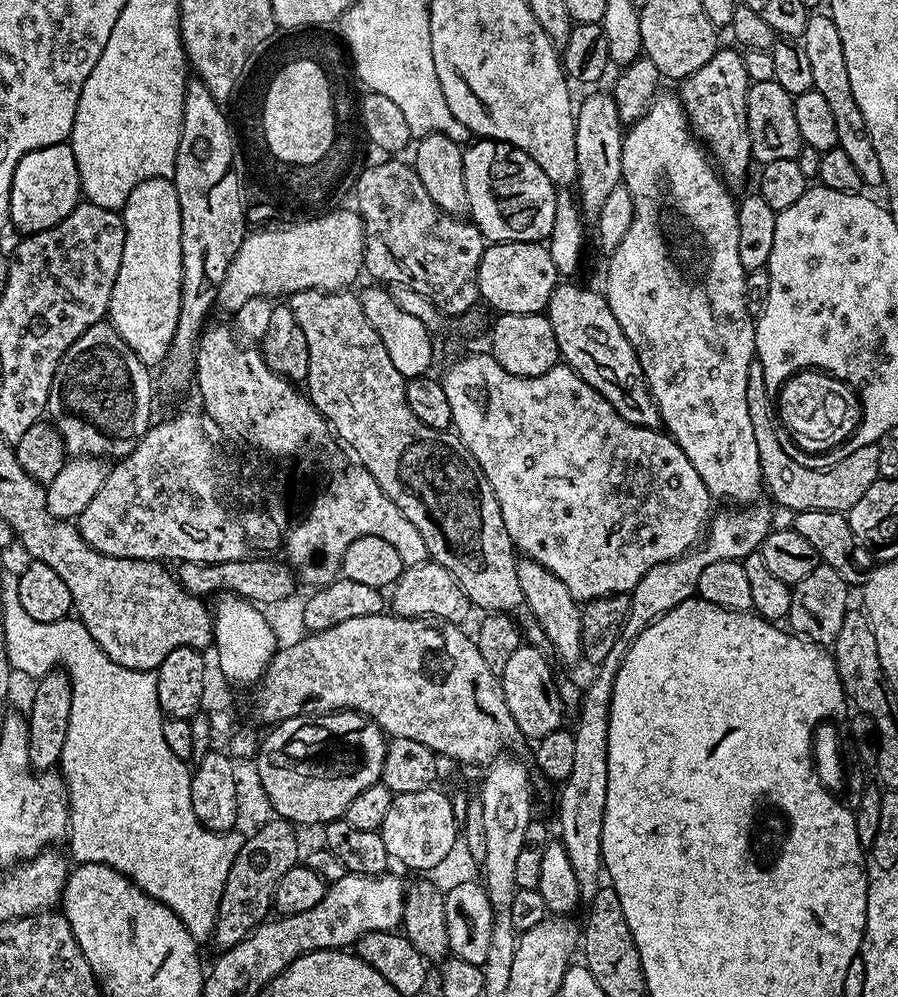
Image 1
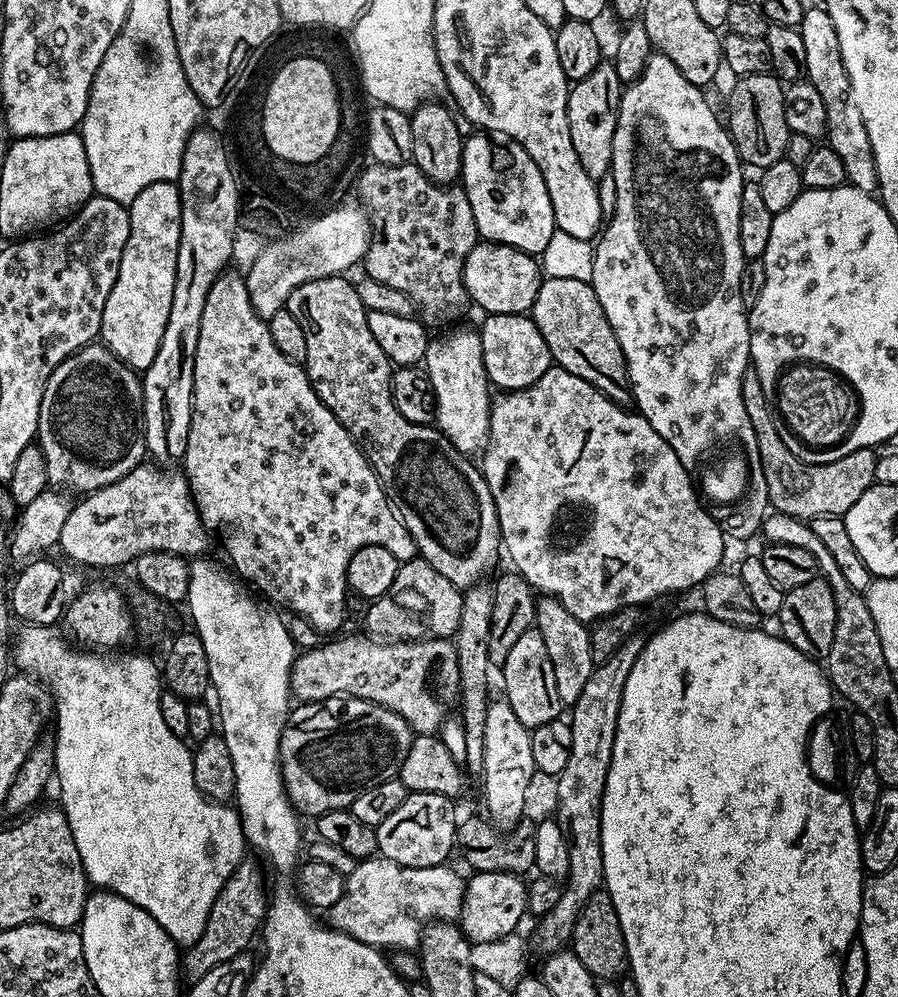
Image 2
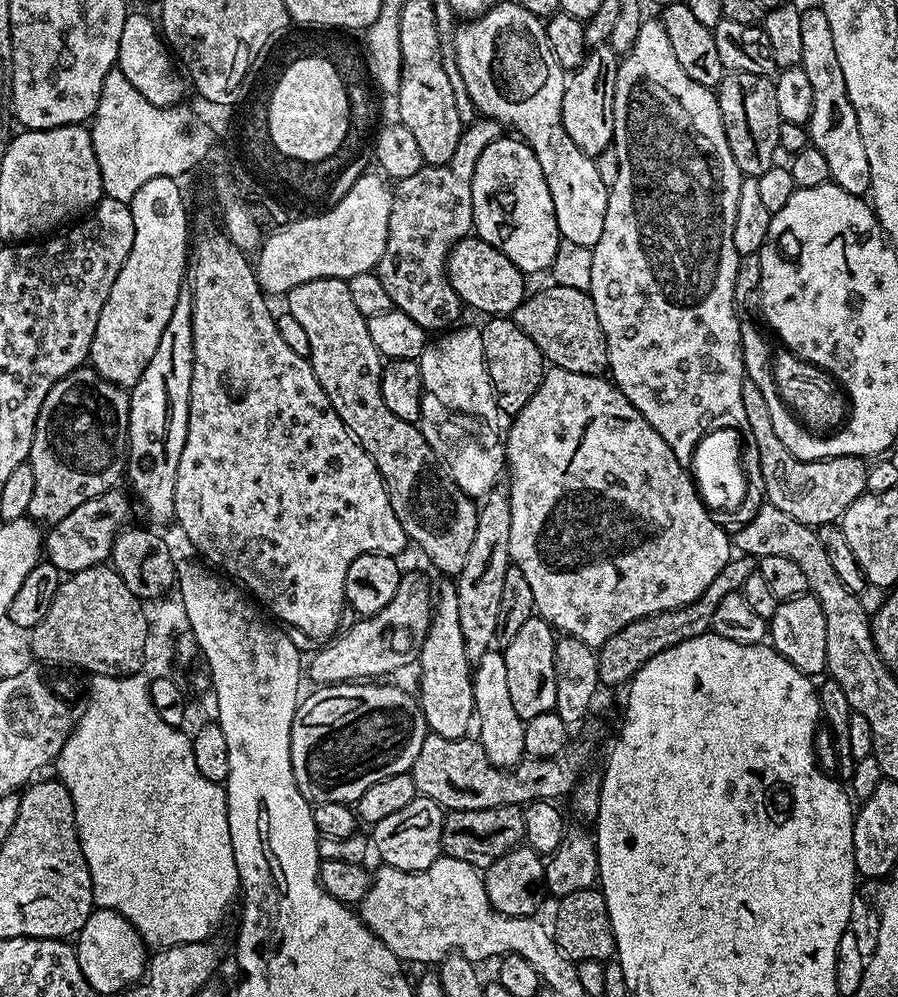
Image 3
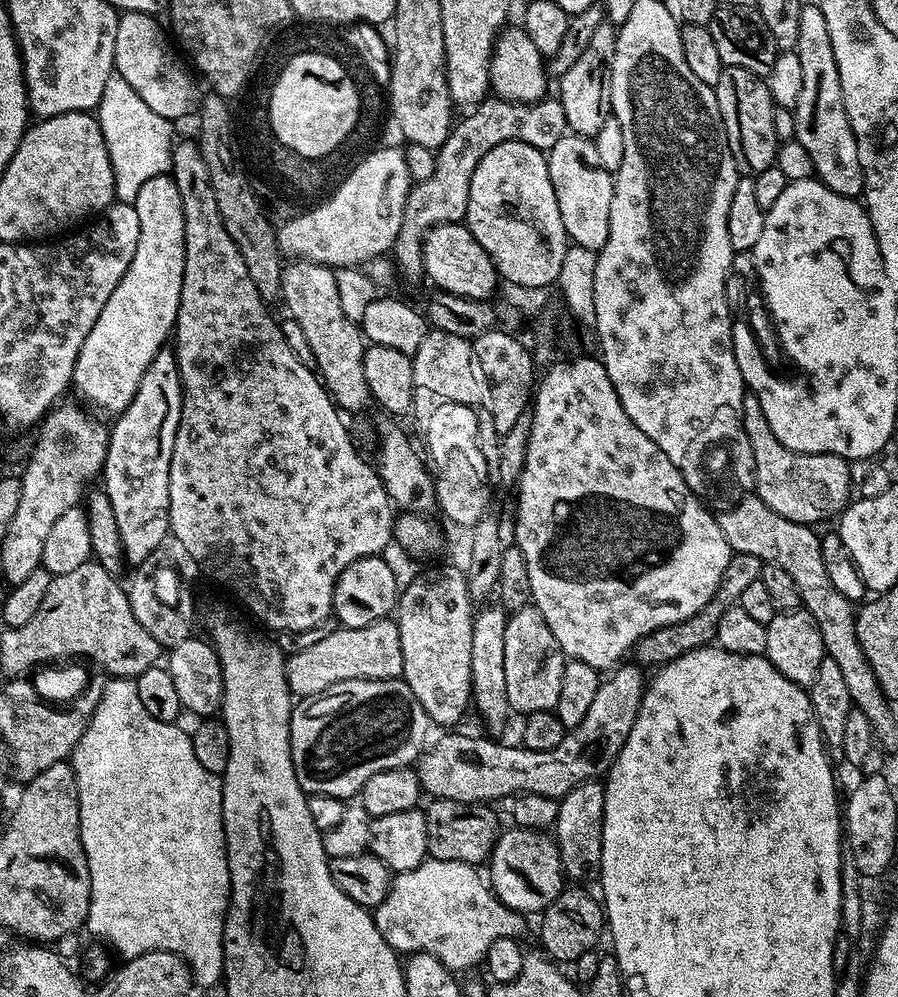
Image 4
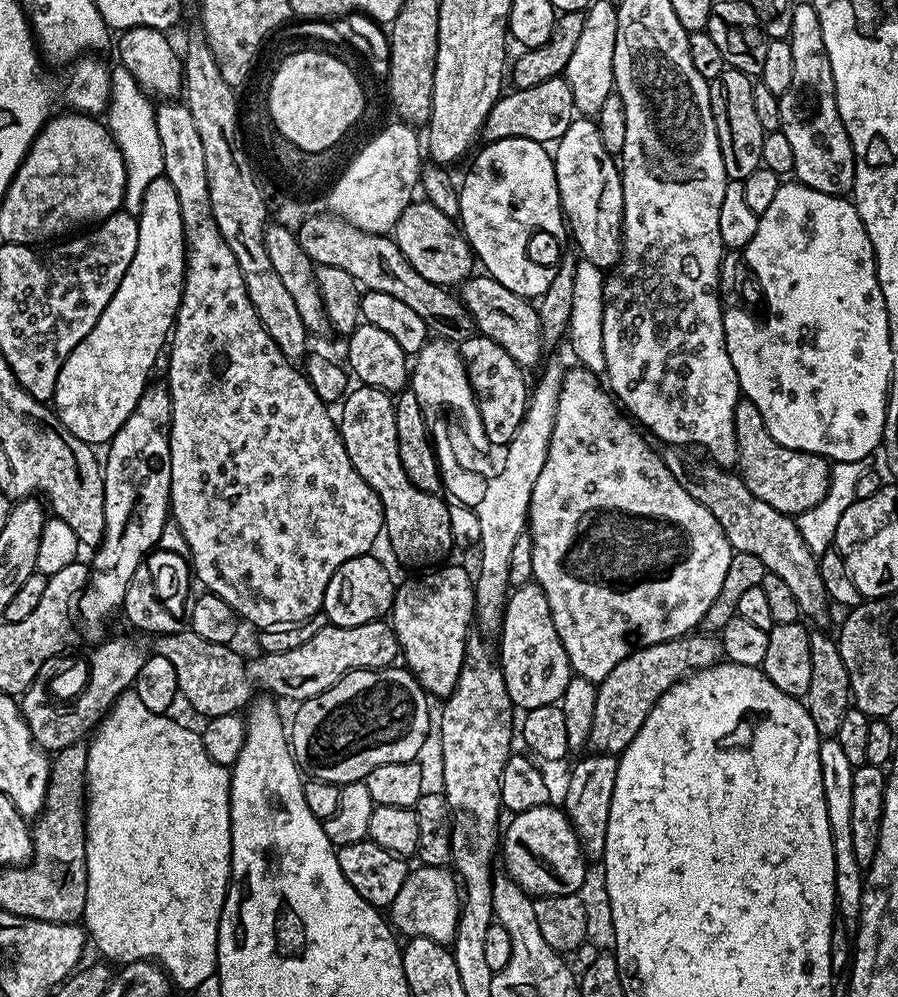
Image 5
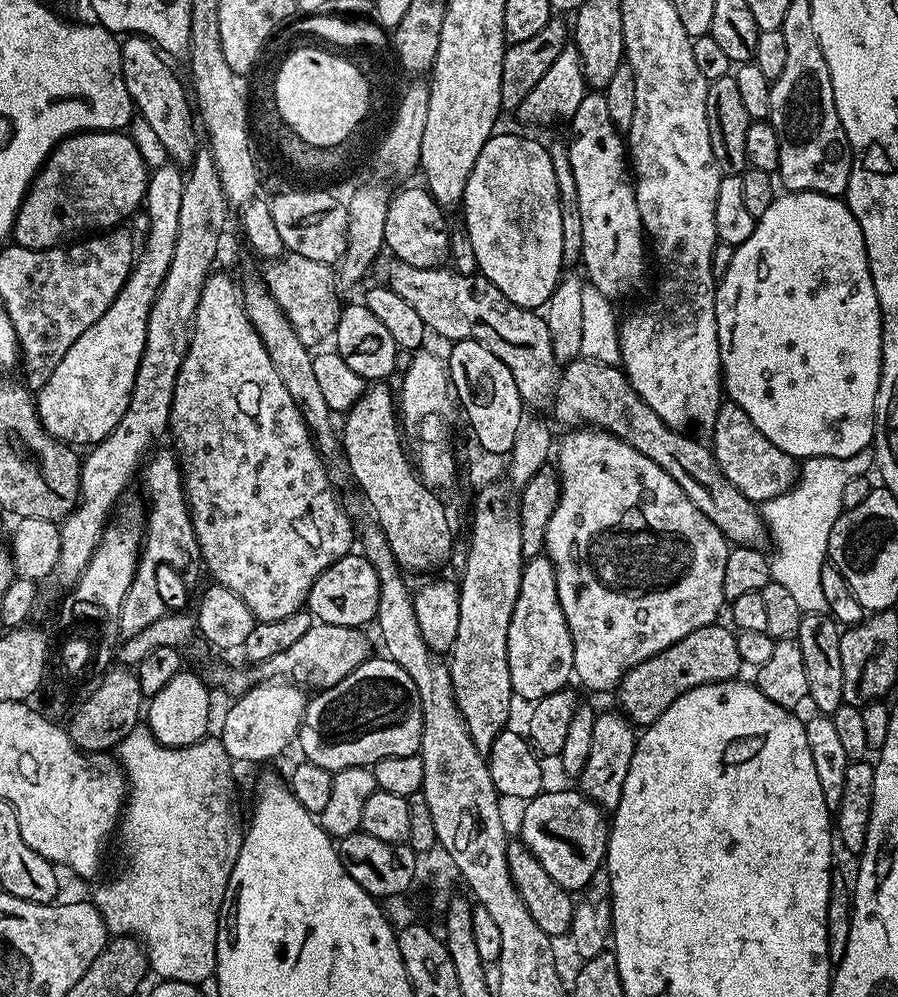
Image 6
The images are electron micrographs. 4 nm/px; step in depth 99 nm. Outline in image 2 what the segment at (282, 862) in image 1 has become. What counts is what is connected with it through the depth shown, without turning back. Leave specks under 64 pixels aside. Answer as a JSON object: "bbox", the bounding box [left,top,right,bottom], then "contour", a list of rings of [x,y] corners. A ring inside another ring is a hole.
{"bbox":[182,858,269,981],"contour":[[[252,858],[241,860],[239,866],[230,874],[226,886],[214,898],[214,906],[210,910],[210,918],[202,930],[202,938],[198,942],[187,945],[182,952],[182,972],[189,981],[202,978],[214,966],[222,966],[222,962],[230,962],[230,958],[245,955],[249,951],[248,943],[257,939],[264,918],[268,913],[269,889],[264,889],[264,872]]]}

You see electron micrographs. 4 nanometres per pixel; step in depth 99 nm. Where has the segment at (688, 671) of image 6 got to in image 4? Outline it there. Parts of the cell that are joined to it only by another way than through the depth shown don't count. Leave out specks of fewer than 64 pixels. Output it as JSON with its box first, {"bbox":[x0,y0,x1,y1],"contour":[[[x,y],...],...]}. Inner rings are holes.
{"bbox":[418,662,646,804],"contour":[[[624,662],[613,667],[601,679],[598,694],[594,694],[594,703],[586,718],[582,718],[578,726],[567,729],[562,742],[558,742],[554,750],[543,752],[523,746],[515,748],[512,744],[499,744],[499,739],[484,734],[442,737],[418,761],[421,789],[437,800],[467,804],[507,801],[523,793],[559,801],[580,783],[603,777],[612,769],[622,746],[626,746],[626,738],[630,738],[634,718],[638,718],[646,687],[644,673],[645,669],[635,662]]]}

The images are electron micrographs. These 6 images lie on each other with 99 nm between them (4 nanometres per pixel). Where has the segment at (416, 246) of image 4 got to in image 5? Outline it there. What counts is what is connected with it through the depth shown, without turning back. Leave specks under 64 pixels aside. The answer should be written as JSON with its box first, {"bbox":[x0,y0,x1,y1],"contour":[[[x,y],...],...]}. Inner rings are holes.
{"bbox":[482,75,576,146],"contour":[[[558,75],[546,82],[538,82],[538,86],[516,88],[509,96],[508,93],[501,94],[486,118],[482,136],[488,142],[525,136],[534,142],[548,146],[553,142],[563,141],[575,112],[576,107],[574,98],[570,94],[570,86],[564,81],[563,75]]]}

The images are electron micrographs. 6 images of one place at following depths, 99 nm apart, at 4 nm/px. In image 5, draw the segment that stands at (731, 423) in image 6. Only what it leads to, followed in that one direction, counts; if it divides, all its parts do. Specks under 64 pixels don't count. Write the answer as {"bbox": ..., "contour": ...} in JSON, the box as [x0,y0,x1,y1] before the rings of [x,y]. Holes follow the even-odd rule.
{"bbox":[734,398,830,518],"contour":[[[741,398],[734,406],[734,438],[734,464],[737,464],[735,467],[738,475],[750,490],[750,494],[754,494],[754,498],[762,498],[766,506],[774,506],[774,510],[795,518],[818,506],[818,502],[826,498],[830,475],[829,461],[808,452],[790,450],[790,446],[782,446],[782,442],[774,442],[754,402]]]}

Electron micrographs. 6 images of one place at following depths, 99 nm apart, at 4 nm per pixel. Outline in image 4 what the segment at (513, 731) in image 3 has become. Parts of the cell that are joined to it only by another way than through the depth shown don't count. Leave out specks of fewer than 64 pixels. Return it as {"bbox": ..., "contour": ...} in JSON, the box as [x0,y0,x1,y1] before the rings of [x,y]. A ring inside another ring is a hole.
{"bbox":[472,604,511,736],"contour":[[[493,604],[482,611],[475,613],[472,634],[472,704],[480,712],[487,733],[492,736],[501,735],[505,728],[511,708],[506,695],[505,670],[505,626],[507,611],[498,604]]]}

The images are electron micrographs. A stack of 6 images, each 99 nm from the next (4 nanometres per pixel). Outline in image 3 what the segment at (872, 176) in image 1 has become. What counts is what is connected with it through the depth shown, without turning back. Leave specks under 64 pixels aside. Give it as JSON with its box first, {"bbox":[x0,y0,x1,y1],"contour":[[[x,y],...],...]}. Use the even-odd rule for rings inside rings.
{"bbox":[800,8,872,197],"contour":[[[820,8],[801,12],[802,18],[802,62],[800,67],[806,70],[810,77],[810,86],[814,90],[814,110],[810,114],[806,129],[811,147],[817,148],[826,158],[830,166],[831,183],[837,184],[855,196],[867,197],[872,190],[872,175],[870,162],[866,159],[866,146],[862,142],[862,130],[858,130],[858,114],[854,114],[854,106],[846,90],[846,78],[842,78],[842,66],[838,62],[838,53],[834,51],[834,34],[830,30],[830,21]]]}

